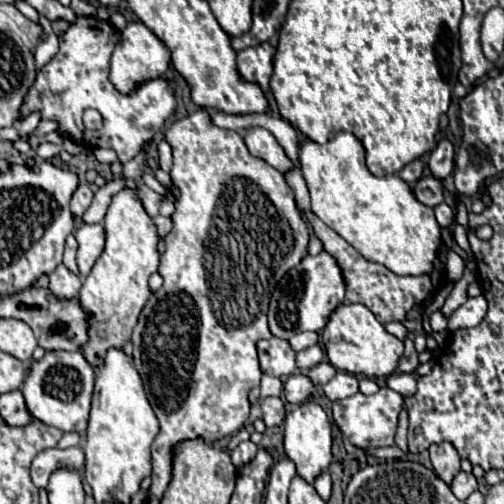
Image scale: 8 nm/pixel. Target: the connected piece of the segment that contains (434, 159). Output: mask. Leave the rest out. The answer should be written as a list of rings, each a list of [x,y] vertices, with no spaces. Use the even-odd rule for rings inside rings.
[[[442,139],[430,153],[428,167],[436,179],[444,179],[454,171],[454,145],[448,139]]]

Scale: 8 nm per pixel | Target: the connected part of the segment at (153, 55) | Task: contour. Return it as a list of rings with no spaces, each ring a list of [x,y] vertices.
[[[130,21],[126,29],[122,31],[122,41],[116,45],[110,61],[110,79],[122,93],[130,93],[138,83],[146,79],[160,77],[168,71],[172,61],[170,49],[164,45],[162,39],[158,39],[142,21]]]

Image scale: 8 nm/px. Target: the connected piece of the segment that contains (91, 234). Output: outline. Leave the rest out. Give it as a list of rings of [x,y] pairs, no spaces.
[[[100,223],[98,225],[82,225],[76,229],[74,235],[78,241],[76,263],[78,263],[80,277],[84,279],[104,249],[104,227]]]

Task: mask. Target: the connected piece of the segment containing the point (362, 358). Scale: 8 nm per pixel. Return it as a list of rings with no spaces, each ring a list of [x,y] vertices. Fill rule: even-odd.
[[[340,305],[334,315],[330,315],[330,323],[326,323],[322,331],[322,343],[326,347],[326,355],[330,363],[346,371],[350,375],[364,375],[364,377],[388,377],[398,371],[398,361],[404,353],[404,343],[390,335],[382,323],[376,321],[374,313],[360,305]]]

